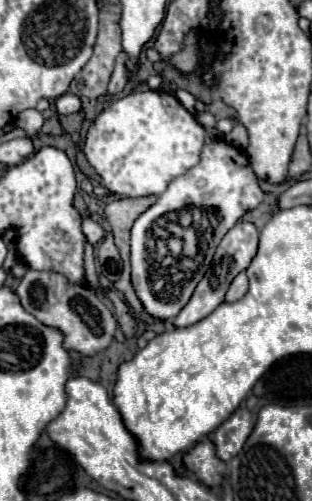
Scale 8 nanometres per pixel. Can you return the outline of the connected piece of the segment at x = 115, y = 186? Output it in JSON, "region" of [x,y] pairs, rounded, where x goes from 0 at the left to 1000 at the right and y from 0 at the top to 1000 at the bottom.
{"region":[[[446,182],[356,202],[292,246],[266,305],[292,333],[324,349],[330,369],[388,393],[510,393],[535,369],[638,325],[638,305],[657,281],[657,257],[567,202],[567,194],[516,182]]]}

